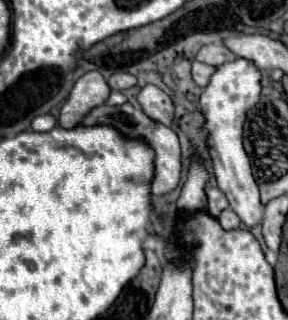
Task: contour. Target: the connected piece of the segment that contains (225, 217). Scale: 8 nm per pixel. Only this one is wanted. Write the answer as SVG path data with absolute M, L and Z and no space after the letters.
M232 208L222 210L220 216L218 216L218 220L220 220L220 224L222 224L226 230L232 230L232 228L238 228L238 226L240 226L240 218L238 218L238 214L236 214Z

